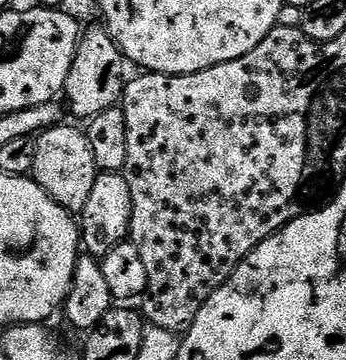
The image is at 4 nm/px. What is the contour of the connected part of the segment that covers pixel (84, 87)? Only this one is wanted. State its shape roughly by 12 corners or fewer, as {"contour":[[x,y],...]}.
{"contour":[[86,27],[63,93],[82,122],[118,107],[127,61]]}

